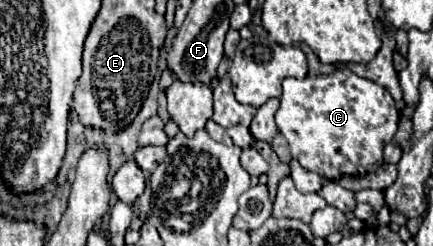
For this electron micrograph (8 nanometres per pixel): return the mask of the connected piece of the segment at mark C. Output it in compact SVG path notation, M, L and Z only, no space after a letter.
M340 67L332 75L284 79L282 89L276 125L286 137L292 157L304 169L338 181L346 175L372 173L384 163L382 151L392 141L400 117L384 87Z

